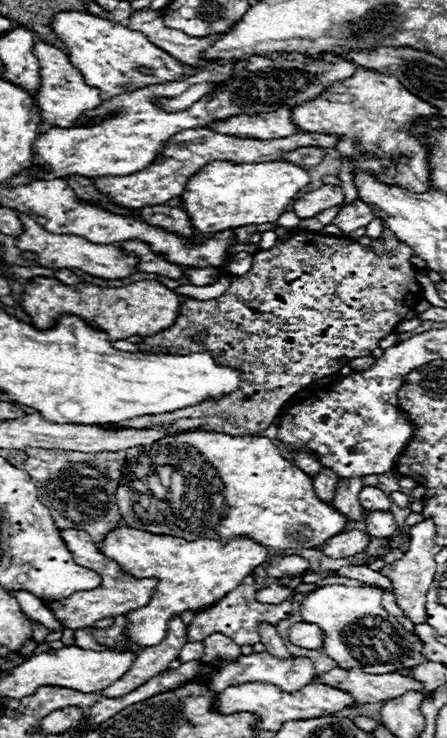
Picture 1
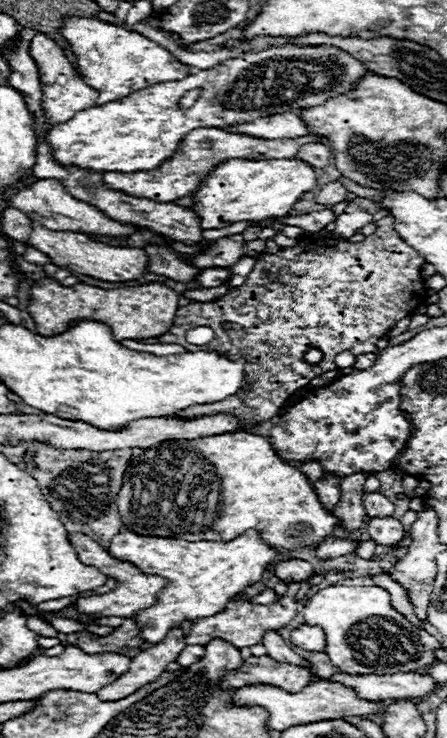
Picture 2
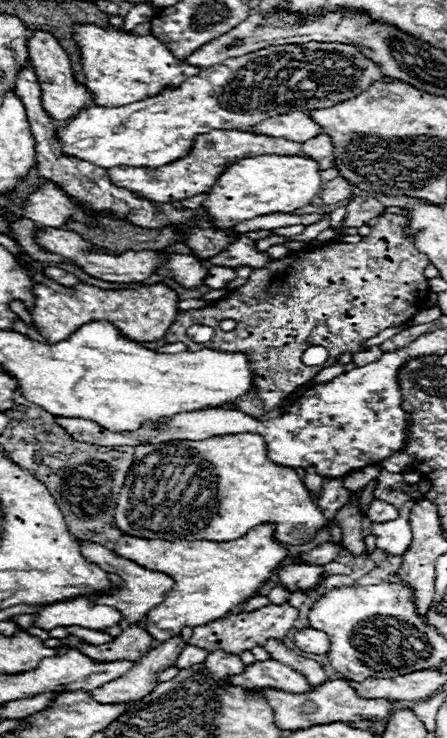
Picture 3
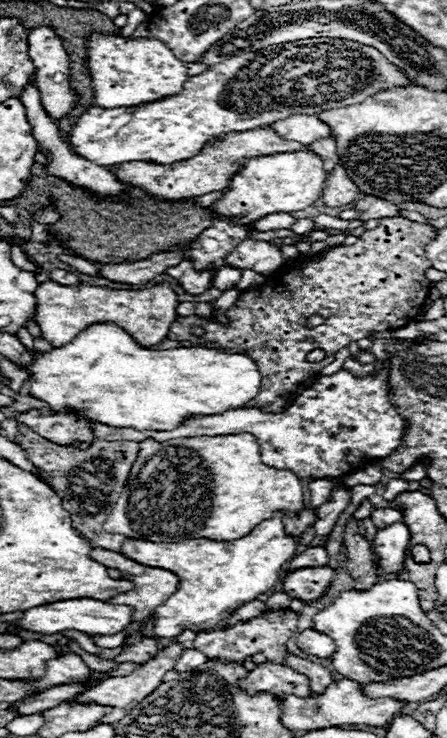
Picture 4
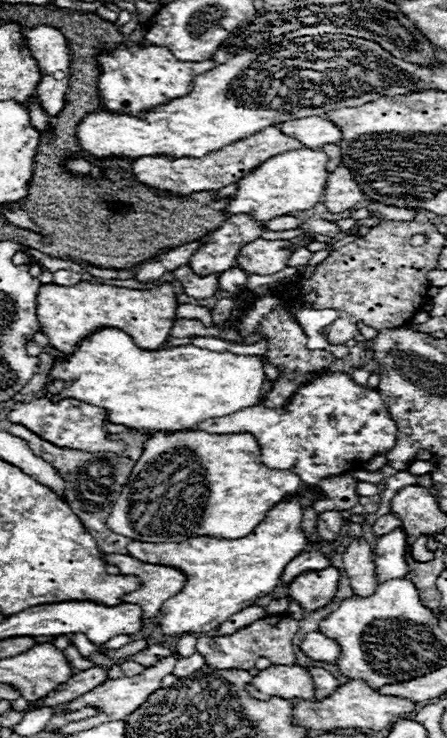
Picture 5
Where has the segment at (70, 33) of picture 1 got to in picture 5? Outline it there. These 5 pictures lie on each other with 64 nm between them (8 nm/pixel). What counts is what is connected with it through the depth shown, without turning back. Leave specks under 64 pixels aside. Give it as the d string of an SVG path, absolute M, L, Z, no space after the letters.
M120 44L118 48L100 52L96 60L100 66L98 94L102 96L100 98L102 104L108 110L130 112L130 114L140 114L158 104L166 104L172 98L184 96L186 92L190 92L190 82L194 80L194 76L218 66L212 60L204 60L204 62L176 60L168 48L154 46L154 44L150 46Z

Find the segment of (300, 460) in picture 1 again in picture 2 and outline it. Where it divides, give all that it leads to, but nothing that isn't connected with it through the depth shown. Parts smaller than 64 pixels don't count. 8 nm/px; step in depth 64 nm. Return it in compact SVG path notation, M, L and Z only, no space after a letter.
M300 462L298 468L302 468L302 472L306 472L306 478L310 480L310 484L314 484L318 480L318 476L322 476L322 466L318 462Z

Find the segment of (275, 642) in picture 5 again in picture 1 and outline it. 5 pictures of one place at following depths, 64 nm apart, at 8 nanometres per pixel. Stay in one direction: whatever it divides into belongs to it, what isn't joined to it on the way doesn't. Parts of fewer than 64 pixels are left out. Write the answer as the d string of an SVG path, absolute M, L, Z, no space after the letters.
M254 574L246 576L246 580L240 582L238 588L234 588L232 592L228 592L222 600L218 600L214 606L198 612L194 616L194 620L188 626L188 642L190 640L204 640L206 636L210 636L210 632L222 632L226 636L230 636L238 646L244 644L256 644L260 642L258 636L258 622L266 620L270 624L278 624L280 620L286 620L290 616L290 604L282 602L282 604L262 604L256 600L256 580Z

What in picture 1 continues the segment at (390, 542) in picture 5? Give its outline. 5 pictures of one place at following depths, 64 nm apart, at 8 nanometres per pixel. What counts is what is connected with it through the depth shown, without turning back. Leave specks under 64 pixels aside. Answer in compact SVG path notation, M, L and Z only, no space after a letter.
M374 510L366 514L366 532L374 538L390 538L396 532L396 522L392 512L384 510Z

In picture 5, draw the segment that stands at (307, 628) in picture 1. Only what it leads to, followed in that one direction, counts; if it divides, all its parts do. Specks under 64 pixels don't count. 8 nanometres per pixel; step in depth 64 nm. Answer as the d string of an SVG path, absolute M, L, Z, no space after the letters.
M308 632L308 634L304 634L300 648L302 648L302 652L306 656L310 656L314 660L320 660L320 662L334 664L336 658L340 656L340 646L336 644L336 640L324 636L322 632Z

